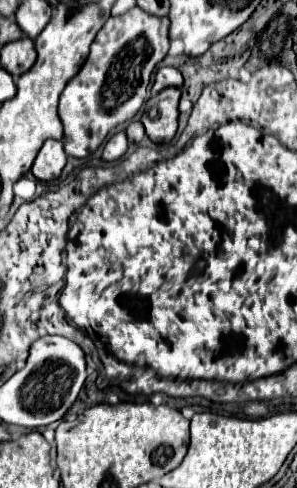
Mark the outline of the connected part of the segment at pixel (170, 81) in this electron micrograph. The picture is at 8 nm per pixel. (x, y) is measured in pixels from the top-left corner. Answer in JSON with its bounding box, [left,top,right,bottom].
[152,67,184,93]

